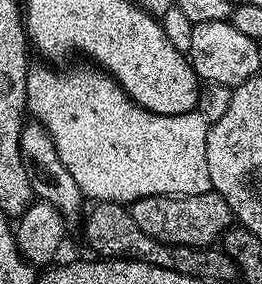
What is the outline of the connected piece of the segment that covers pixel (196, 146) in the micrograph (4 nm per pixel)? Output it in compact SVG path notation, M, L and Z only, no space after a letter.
M98 68L91 70L71 70L68 74L54 74L51 70L32 69L28 76L27 107L30 117L42 124L53 138L53 144L61 156L61 164L69 168L69 176L77 180L77 188L81 188L84 199L100 202L117 202L130 204L145 196L157 196L158 194L206 194L211 190L209 180L209 164L207 163L207 132L209 123L198 112L189 114L154 114L145 107L139 106L129 95L119 87L114 78L108 76Z

